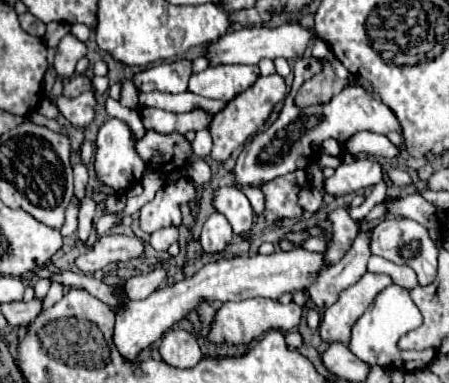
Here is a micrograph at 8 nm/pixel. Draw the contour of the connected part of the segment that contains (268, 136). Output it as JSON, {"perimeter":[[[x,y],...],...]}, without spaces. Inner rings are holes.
{"perimeter":[[[312,56],[298,58],[294,64],[294,82],[292,90],[284,98],[284,106],[278,114],[278,120],[270,124],[264,132],[256,134],[240,154],[240,160],[232,168],[232,186],[256,186],[284,176],[288,172],[294,172],[298,168],[306,168],[310,162],[316,160],[320,154],[320,146],[324,140],[334,138],[340,144],[350,140],[356,132],[368,130],[376,134],[388,134],[388,132],[400,132],[400,124],[394,116],[394,112],[384,106],[380,100],[374,100],[362,86],[346,86],[338,96],[334,96],[324,106],[308,106],[308,108],[296,108],[294,96],[296,90],[312,76],[322,72],[322,60],[316,60]],[[312,146],[312,150],[310,150]]]}

